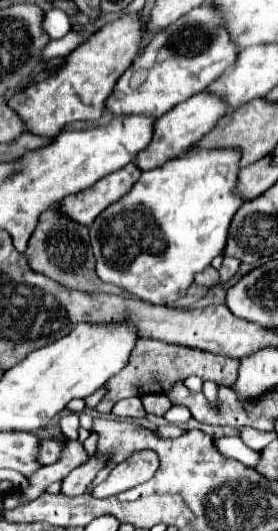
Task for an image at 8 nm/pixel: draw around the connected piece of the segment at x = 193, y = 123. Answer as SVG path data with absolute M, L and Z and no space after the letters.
M199 92L193 98L189 98L187 102L177 104L165 116L157 118L157 132L155 132L149 148L145 152L141 152L141 156L137 156L135 164L141 170L149 170L149 168L157 168L157 166L165 164L165 160L181 156L187 148L197 144L201 140L201 136L205 136L225 112L227 112L227 102L213 92Z

